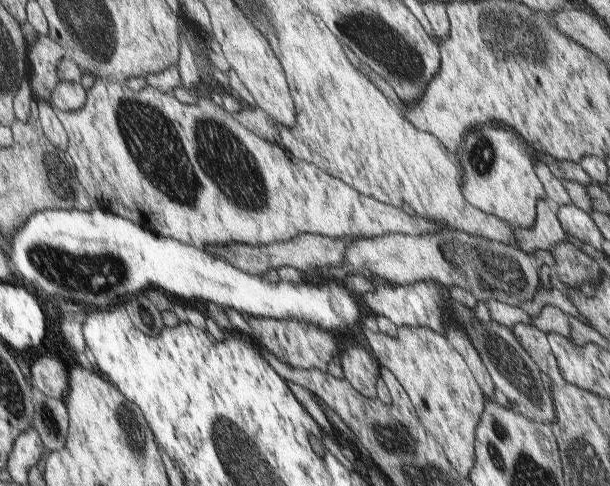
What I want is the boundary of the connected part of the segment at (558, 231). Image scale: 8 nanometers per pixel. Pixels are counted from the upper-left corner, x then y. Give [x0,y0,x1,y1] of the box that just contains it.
[516,202,565,254]

